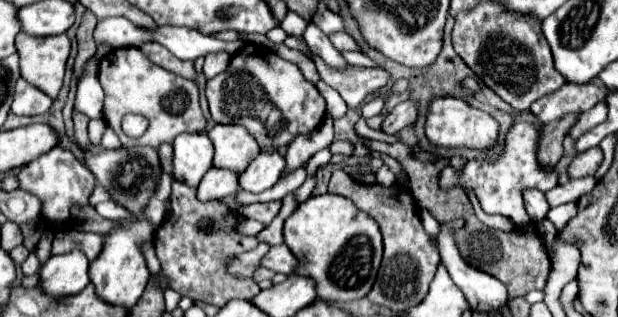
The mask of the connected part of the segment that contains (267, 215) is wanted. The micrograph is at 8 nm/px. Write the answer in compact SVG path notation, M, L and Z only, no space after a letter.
M282 200L264 202L264 204L248 204L248 206L240 208L240 214L246 218L254 218L264 224L270 224L274 220L274 216L280 212L280 206L282 206Z

